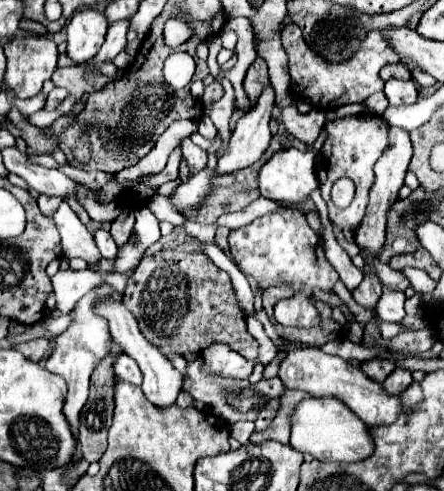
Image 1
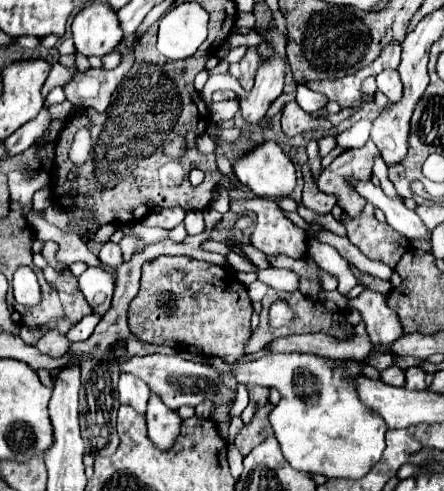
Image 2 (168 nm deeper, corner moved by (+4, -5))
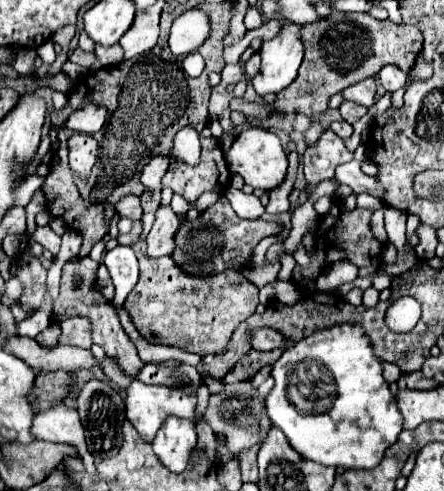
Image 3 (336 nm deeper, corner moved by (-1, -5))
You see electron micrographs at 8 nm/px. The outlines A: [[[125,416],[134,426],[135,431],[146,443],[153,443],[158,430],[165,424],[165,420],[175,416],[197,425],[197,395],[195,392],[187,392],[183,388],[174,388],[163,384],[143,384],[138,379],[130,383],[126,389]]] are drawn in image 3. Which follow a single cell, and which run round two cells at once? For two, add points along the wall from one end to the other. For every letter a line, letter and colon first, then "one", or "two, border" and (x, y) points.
A: one

